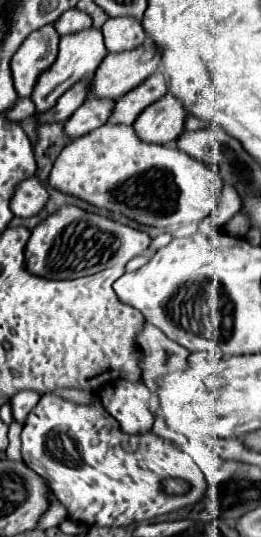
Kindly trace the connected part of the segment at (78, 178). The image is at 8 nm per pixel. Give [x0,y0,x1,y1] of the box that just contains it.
[47,125,223,229]

